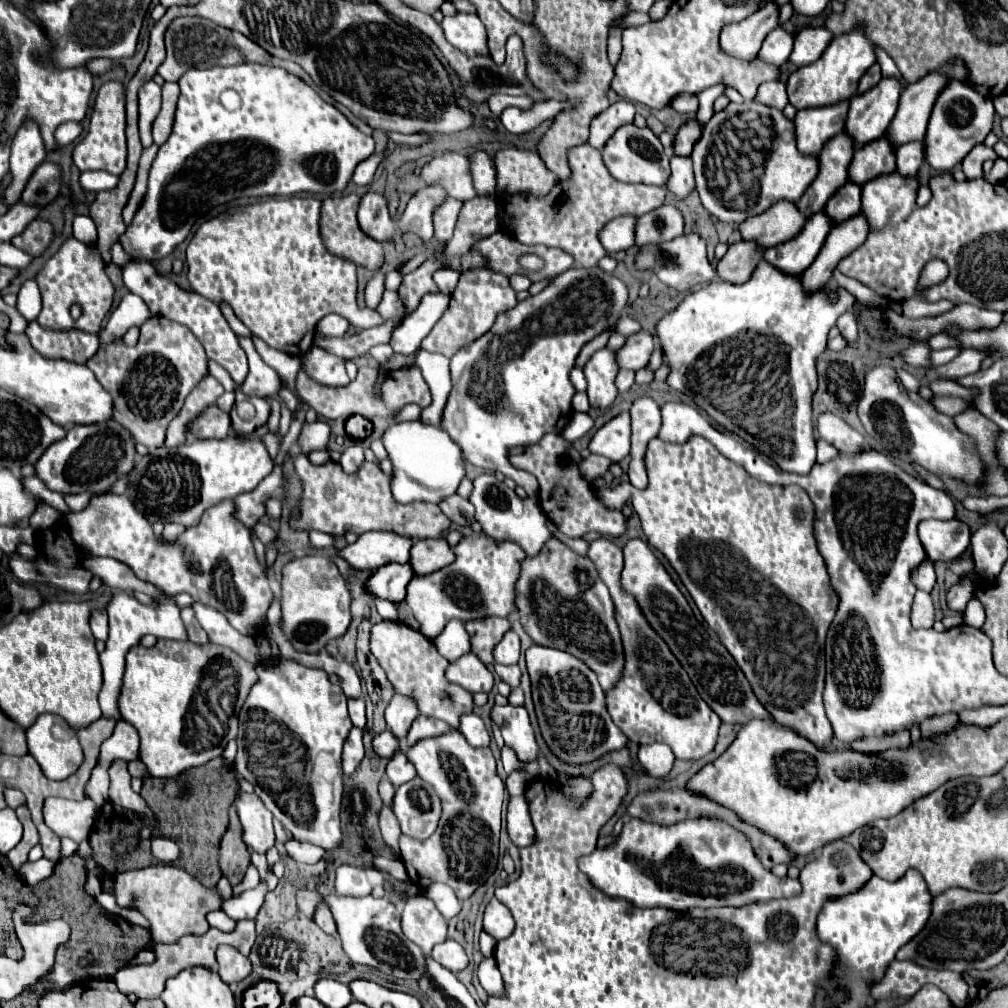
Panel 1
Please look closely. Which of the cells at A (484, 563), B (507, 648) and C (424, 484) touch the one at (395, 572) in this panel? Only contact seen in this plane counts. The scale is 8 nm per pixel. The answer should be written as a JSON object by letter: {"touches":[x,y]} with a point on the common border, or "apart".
{"A":{"touches":[405,587]},"B":"apart","C":"apart"}

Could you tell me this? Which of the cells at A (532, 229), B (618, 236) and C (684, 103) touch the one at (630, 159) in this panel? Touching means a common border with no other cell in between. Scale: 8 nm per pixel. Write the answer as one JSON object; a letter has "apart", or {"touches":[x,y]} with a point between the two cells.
{"A":{"touches":[625,181]},"B":"apart","C":"apart"}

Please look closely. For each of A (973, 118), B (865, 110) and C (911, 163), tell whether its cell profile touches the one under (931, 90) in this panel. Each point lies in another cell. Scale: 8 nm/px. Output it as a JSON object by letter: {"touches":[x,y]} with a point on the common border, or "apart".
{"A":{"touches":[934,103]},"B":{"touches":[897,109]},"C":{"touches":[909,141]}}

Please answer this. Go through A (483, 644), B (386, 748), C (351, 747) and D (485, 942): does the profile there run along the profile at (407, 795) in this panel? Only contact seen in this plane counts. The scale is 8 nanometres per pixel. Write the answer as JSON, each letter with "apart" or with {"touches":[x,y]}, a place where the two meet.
{"A":"apart","B":"apart","C":"apart","D":"apart"}

